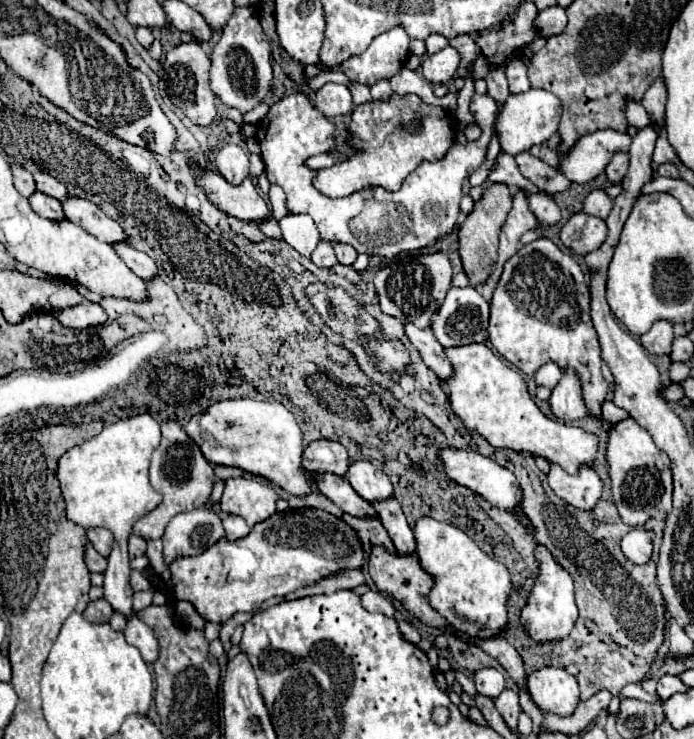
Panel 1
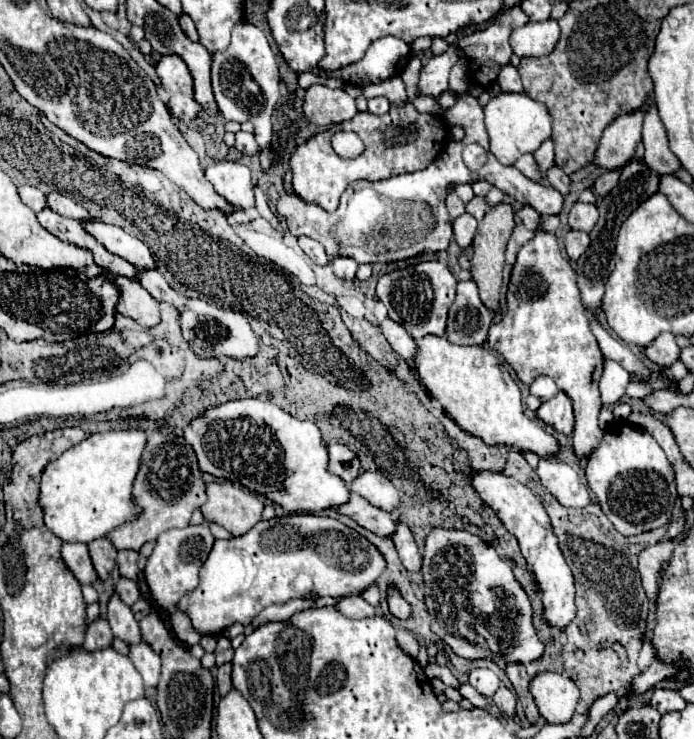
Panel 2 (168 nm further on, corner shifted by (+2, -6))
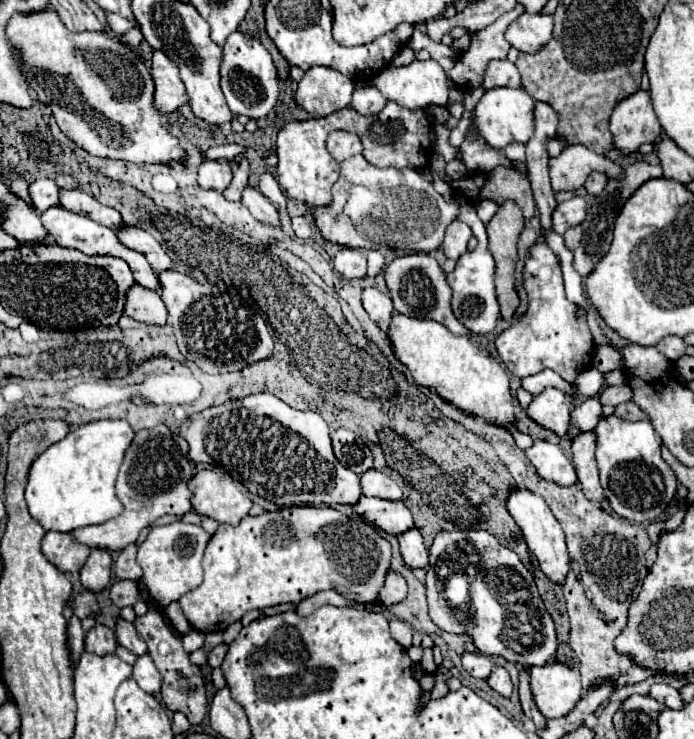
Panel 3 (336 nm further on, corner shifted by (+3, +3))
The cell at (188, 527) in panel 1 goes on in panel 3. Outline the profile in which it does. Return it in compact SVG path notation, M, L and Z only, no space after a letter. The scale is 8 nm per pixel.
M177 520L167 526L155 526L149 532L147 540L139 546L137 564L143 568L143 582L147 584L151 596L161 606L169 606L171 602L177 602L183 594L195 590L203 582L201 558L209 538L211 536L201 526L185 524Z

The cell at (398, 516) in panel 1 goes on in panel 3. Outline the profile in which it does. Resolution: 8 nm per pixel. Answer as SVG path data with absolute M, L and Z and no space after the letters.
M411 528L403 534L399 534L397 538L399 538L399 546L401 546L401 556L407 566L411 566L411 568L427 566L427 562L429 562L427 548L425 548L423 538L417 528Z

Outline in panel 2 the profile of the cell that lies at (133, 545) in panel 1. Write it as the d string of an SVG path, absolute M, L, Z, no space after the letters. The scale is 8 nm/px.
M118 551L118 569L120 577L136 579L138 577L138 553L136 551Z

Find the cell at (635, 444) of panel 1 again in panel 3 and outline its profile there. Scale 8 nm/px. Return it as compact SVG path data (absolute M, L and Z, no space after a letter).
M603 416L595 426L597 466L601 486L611 508L627 520L649 524L669 506L677 492L677 476L661 458L661 444L649 422L629 422L619 416Z

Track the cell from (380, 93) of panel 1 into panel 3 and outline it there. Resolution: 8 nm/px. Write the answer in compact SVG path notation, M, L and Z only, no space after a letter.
M365 86L361 90L355 90L353 100L351 100L351 106L359 114L377 114L383 110L385 104L387 104L387 100L375 86Z

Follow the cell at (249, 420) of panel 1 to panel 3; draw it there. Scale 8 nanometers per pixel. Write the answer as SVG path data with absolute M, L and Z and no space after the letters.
M269 392L251 394L221 406L207 408L189 416L181 428L181 436L189 442L189 458L193 462L207 462L227 470L249 492L259 494L275 502L281 508L287 506L319 506L319 504L355 504L361 496L359 476L341 466L333 454L329 424L317 412L299 412Z

